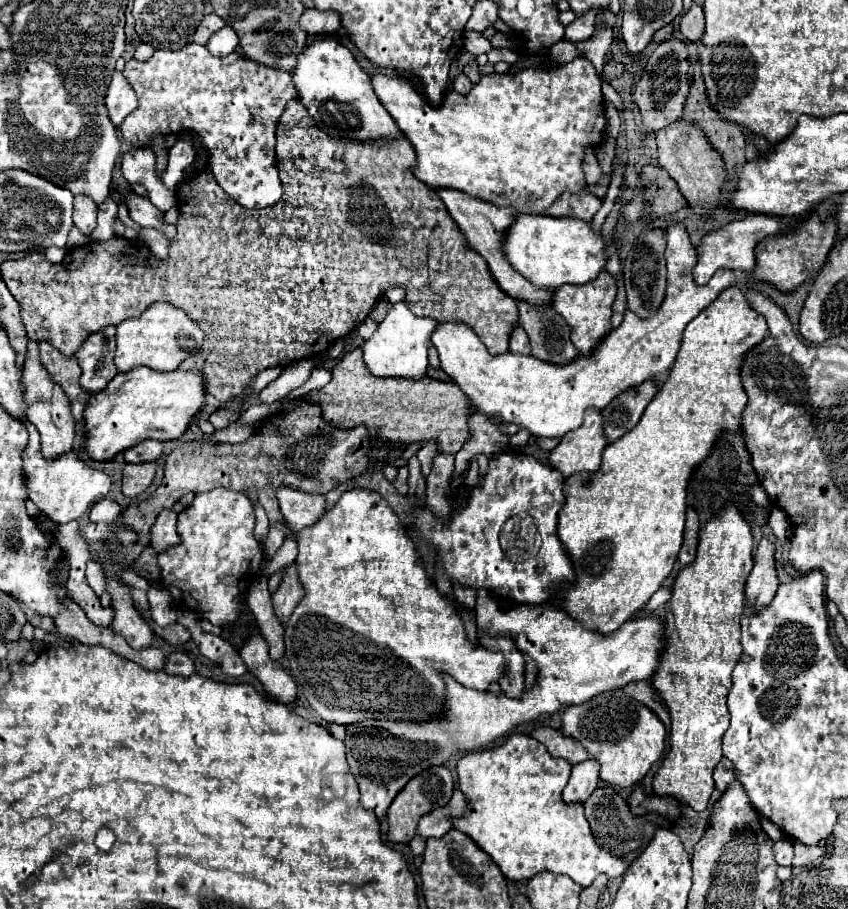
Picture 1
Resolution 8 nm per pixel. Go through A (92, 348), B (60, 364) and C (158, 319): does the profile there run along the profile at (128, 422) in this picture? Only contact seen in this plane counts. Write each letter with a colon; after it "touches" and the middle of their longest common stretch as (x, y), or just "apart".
A: touches (106, 385)
B: touches (84, 407)
C: touches (148, 367)

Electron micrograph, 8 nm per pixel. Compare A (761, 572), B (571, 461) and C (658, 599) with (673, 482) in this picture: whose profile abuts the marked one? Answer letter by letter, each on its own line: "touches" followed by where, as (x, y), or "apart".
A: apart
B: touches (590, 471)
C: touches (650, 597)

